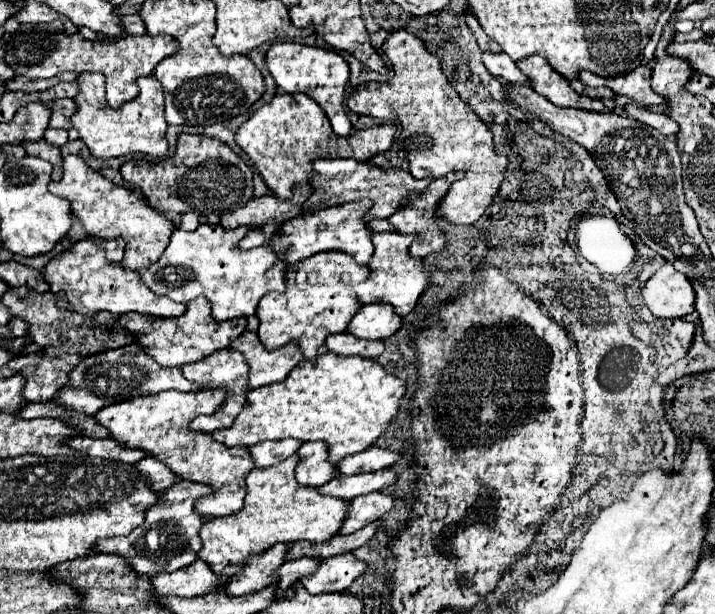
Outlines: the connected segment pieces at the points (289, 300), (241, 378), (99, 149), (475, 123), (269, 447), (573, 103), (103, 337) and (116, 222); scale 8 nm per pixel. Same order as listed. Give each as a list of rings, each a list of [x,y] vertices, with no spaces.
[[[317,252],[307,260],[289,266],[285,276],[287,290],[283,294],[267,294],[257,306],[259,340],[265,350],[277,350],[289,342],[297,344],[307,360],[315,360],[319,346],[329,334],[345,332],[351,316],[359,310],[353,286],[367,278],[367,266],[357,264],[345,252]]]
[[[223,350],[223,352],[213,352],[211,356],[207,356],[207,360],[197,360],[195,364],[185,364],[183,374],[189,382],[199,382],[204,388],[225,388],[227,390],[227,400],[221,404],[219,412],[211,414],[211,416],[199,416],[191,422],[191,430],[199,430],[199,432],[213,432],[215,428],[227,428],[231,426],[231,422],[237,418],[237,414],[243,408],[245,402],[245,392],[247,392],[247,364],[243,360],[243,356],[239,352],[233,350]]]
[[[83,72],[75,82],[79,86],[79,92],[75,96],[75,104],[79,104],[79,110],[75,110],[75,116],[71,116],[71,124],[79,132],[79,140],[83,140],[93,158],[113,158],[129,154],[145,154],[151,158],[165,156],[167,122],[163,118],[163,88],[153,76],[139,78],[139,96],[121,104],[119,108],[107,106],[103,74]]]
[[[395,30],[383,42],[381,50],[391,64],[391,78],[383,82],[365,82],[353,88],[347,100],[349,110],[401,124],[401,146],[407,154],[411,176],[427,178],[465,170],[465,176],[449,186],[439,202],[437,214],[451,224],[477,222],[499,190],[507,170],[507,158],[503,160],[503,156],[495,154],[489,128],[459,98],[447,76],[441,72],[441,64],[425,50],[425,44],[419,38],[407,30]]]
[[[277,440],[277,442],[259,442],[255,446],[249,448],[249,454],[255,462],[257,468],[263,468],[263,466],[273,466],[273,464],[279,464],[281,460],[289,458],[291,454],[295,454],[299,450],[303,442],[301,440]]]
[[[527,56],[527,60],[517,62],[519,70],[531,80],[531,88],[545,96],[551,104],[561,108],[585,108],[595,112],[611,112],[611,108],[605,108],[601,100],[593,100],[587,96],[577,94],[559,72],[551,68],[551,64],[543,62],[539,56]]]
[[[9,288],[1,296],[5,308],[11,312],[11,316],[21,316],[29,324],[29,338],[41,348],[43,356],[41,362],[35,366],[25,366],[19,374],[27,380],[23,386],[23,398],[27,402],[47,402],[55,396],[55,392],[67,382],[67,372],[77,366],[79,358],[97,354],[109,348],[119,348],[125,344],[131,344],[131,336],[127,332],[109,332],[109,324],[117,318],[109,312],[97,312],[93,318],[77,314],[73,310],[59,308],[57,296],[51,292],[35,292],[31,288]]]
[[[81,156],[63,158],[63,178],[59,182],[51,182],[49,192],[71,202],[71,214],[83,224],[85,232],[93,238],[111,240],[121,236],[125,240],[125,256],[119,264],[123,264],[123,268],[127,270],[143,270],[155,260],[159,260],[169,242],[169,236],[177,228],[173,220],[167,220],[157,210],[141,202],[135,190],[115,186],[99,172],[91,170]]]

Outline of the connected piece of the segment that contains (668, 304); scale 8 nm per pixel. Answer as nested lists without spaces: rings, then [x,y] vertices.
[[[665,262],[641,288],[645,306],[657,318],[683,318],[693,312],[693,286],[685,274]]]

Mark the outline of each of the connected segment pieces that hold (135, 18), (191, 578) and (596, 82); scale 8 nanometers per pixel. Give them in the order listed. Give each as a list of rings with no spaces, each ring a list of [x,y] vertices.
[[[139,14],[123,16],[123,34],[145,34],[145,24],[139,18]]]
[[[195,560],[179,572],[159,572],[159,576],[149,576],[155,596],[203,596],[215,592],[223,578],[217,578],[203,560]]]
[[[639,66],[635,68],[633,72],[629,74],[623,74],[623,76],[615,76],[615,78],[601,78],[593,72],[579,72],[579,80],[585,84],[585,86],[607,86],[611,88],[615,94],[623,94],[639,104],[645,104],[645,106],[659,106],[663,104],[663,98],[659,94],[653,92],[651,84],[649,84],[649,78],[651,78],[651,68],[649,66]]]

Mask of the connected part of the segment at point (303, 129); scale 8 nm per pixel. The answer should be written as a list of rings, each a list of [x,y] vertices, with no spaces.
[[[275,94],[271,102],[263,104],[245,124],[239,126],[239,130],[235,132],[235,142],[249,156],[253,168],[261,174],[267,188],[277,198],[291,198],[293,184],[311,180],[311,160],[317,160],[317,158],[369,160],[377,154],[383,154],[385,150],[389,150],[393,144],[393,136],[395,136],[393,124],[379,124],[379,126],[373,126],[367,130],[355,130],[353,134],[341,138],[335,132],[331,132],[331,124],[327,120],[325,112],[319,108],[319,104],[313,98],[309,98],[307,94]]]

